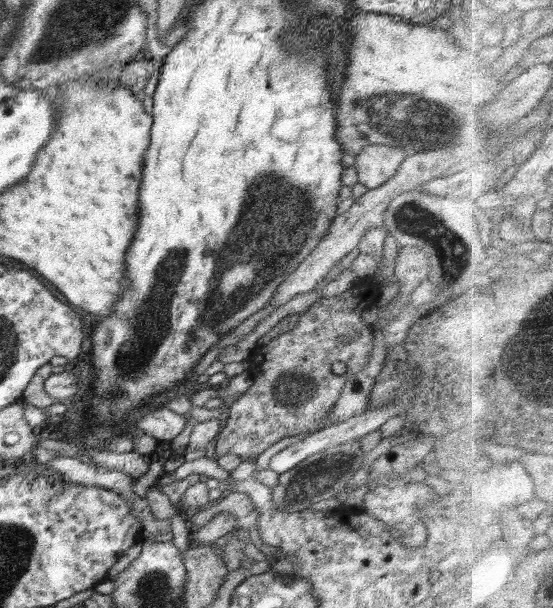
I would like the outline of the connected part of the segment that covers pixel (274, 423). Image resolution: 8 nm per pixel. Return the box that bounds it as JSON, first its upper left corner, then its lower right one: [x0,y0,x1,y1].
[215,283,380,461]

